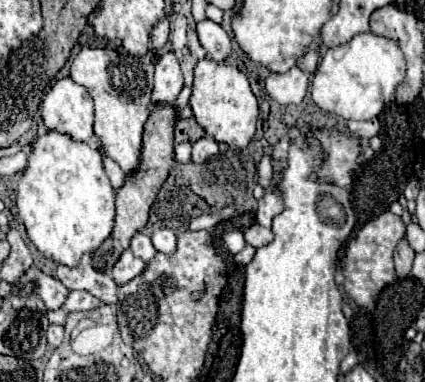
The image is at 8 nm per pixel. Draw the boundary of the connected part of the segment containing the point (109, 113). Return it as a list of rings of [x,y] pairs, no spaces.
[[[82,47],[78,57],[72,61],[70,77],[74,83],[82,85],[94,101],[94,135],[98,139],[98,149],[104,151],[106,157],[116,161],[124,175],[130,177],[140,165],[142,127],[150,115],[148,107],[152,105],[152,63],[146,65],[134,55],[122,55],[110,49]]]

